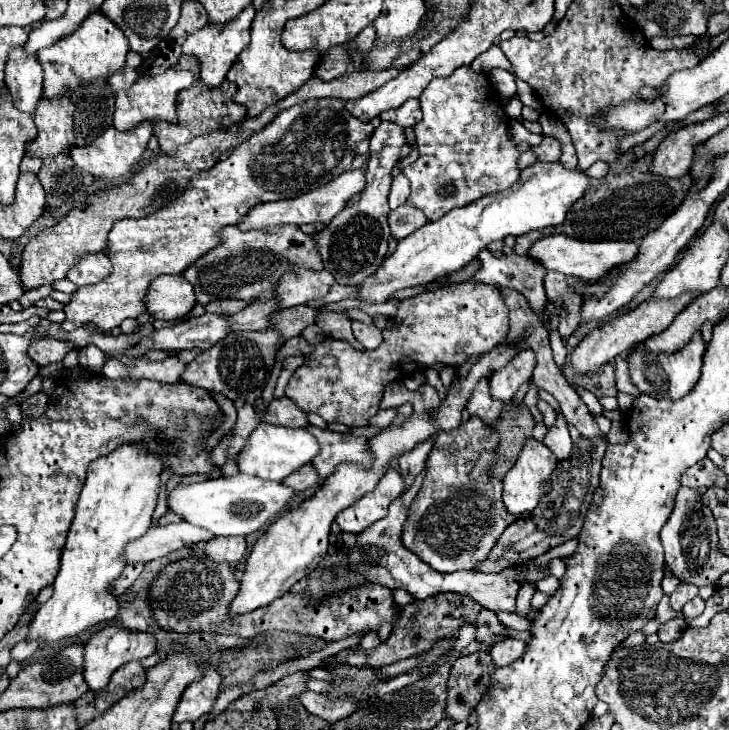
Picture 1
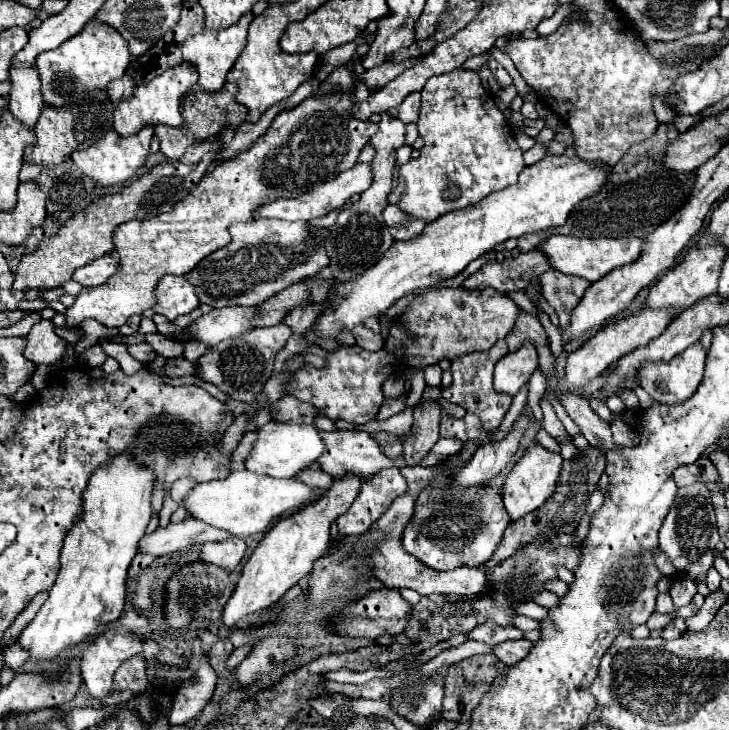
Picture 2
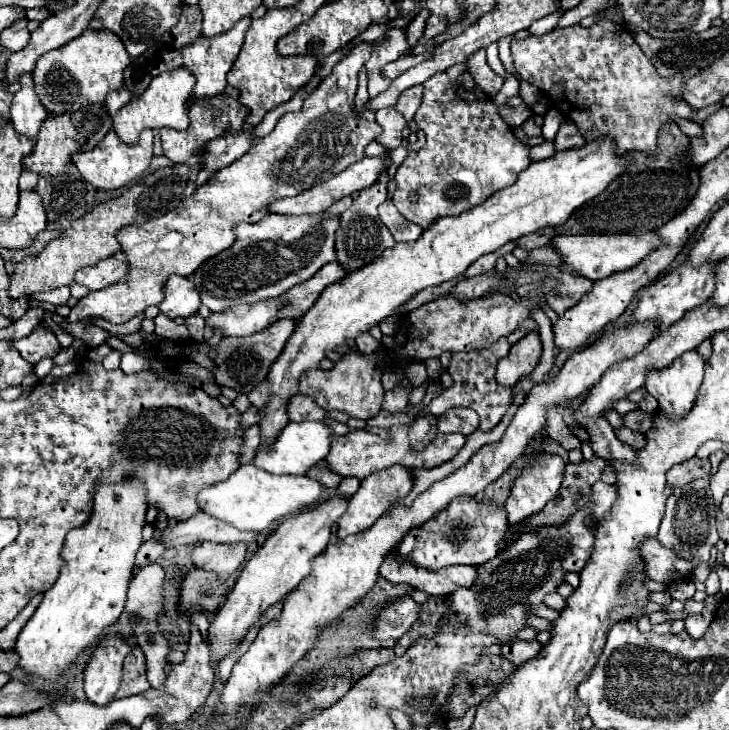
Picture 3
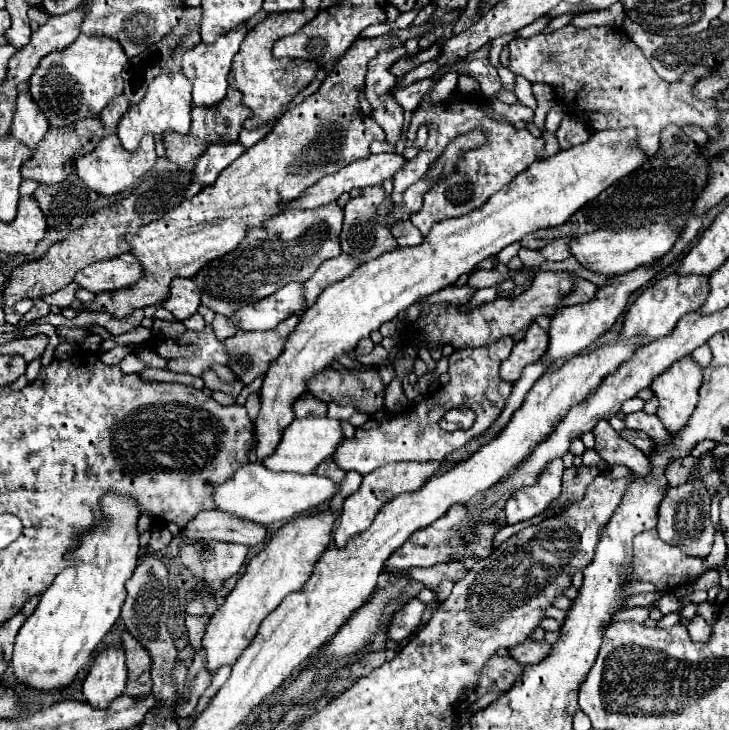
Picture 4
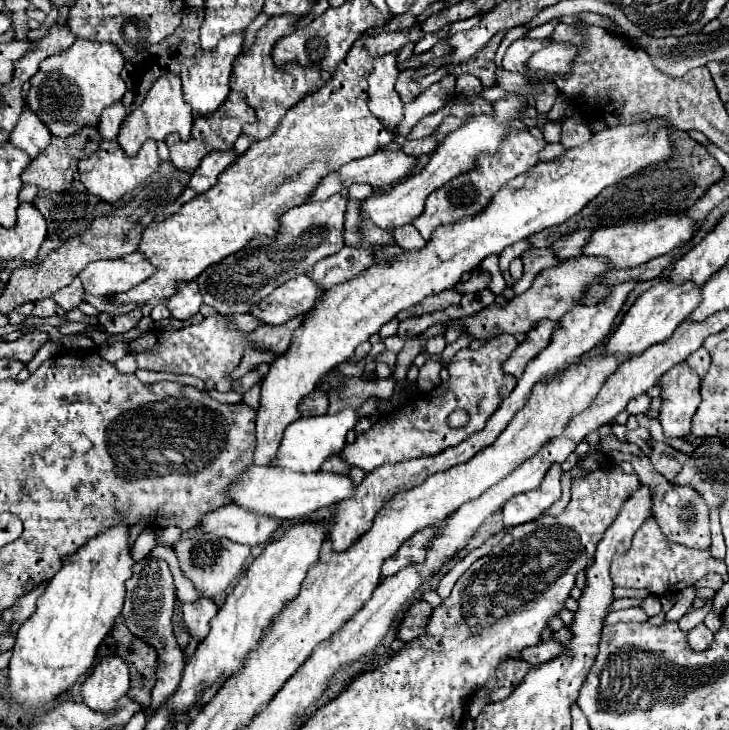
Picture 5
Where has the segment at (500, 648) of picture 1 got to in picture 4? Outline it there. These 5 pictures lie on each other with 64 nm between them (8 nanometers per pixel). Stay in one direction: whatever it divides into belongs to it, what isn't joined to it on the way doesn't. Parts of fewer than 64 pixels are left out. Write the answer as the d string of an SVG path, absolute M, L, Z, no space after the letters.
M528 640L528 642L522 642L522 646L514 646L514 648L508 648L510 656L520 662L520 664L536 664L540 662L542 658L548 656L550 652L550 644L548 642L534 642L534 640Z

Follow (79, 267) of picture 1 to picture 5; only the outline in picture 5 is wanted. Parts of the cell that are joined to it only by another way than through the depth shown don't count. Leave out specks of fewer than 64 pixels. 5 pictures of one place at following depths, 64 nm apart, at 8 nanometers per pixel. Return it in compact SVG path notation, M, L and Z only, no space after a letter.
M98 260L88 264L78 278L86 292L94 296L114 296L144 282L152 272L154 266L146 260L138 264L128 264L124 260Z

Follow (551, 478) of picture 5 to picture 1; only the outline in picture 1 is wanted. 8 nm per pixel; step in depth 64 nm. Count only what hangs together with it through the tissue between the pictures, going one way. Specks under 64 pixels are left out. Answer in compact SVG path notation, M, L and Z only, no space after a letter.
M528 438L524 448L520 450L514 466L506 472L504 476L504 504L506 508L512 512L512 514L522 514L522 512L532 512L536 508L536 504L540 502L542 498L542 492L540 492L540 484L552 476L552 472L556 470L556 464L558 460L552 456L552 452L538 440L534 438Z

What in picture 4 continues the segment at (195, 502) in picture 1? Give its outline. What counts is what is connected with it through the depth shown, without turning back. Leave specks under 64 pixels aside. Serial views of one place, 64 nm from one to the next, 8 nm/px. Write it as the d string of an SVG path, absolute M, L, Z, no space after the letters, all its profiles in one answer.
M260 462L242 466L230 480L216 486L212 490L212 500L216 510L238 516L246 522L270 526L280 520L292 520L310 508L320 506L336 496L338 484L330 478L316 476L316 474L294 474L294 472L272 472L264 468Z

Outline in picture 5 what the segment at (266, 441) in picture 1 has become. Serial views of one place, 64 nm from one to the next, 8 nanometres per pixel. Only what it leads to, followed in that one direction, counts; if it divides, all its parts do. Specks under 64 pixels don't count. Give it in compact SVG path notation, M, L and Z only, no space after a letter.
M346 408L338 414L298 418L288 426L288 430L284 430L284 438L276 458L272 460L272 466L280 466L296 472L318 472L328 456L334 456L342 450L342 446L346 444L346 434L356 426L356 422L358 422L358 410L354 408Z

